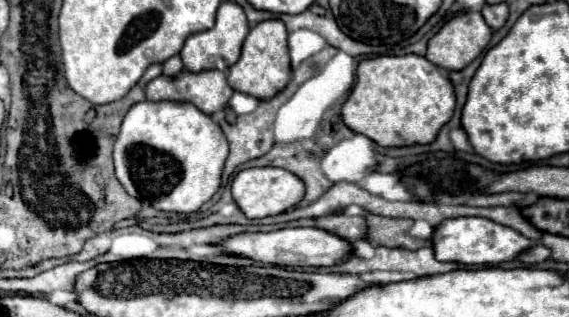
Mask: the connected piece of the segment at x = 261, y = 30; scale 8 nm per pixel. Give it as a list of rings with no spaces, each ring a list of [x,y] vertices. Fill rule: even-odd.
[[[268,19],[250,29],[244,39],[242,55],[236,65],[228,69],[228,85],[234,91],[252,95],[256,99],[270,99],[282,91],[290,81],[290,55],[286,45],[286,27],[280,19]]]

